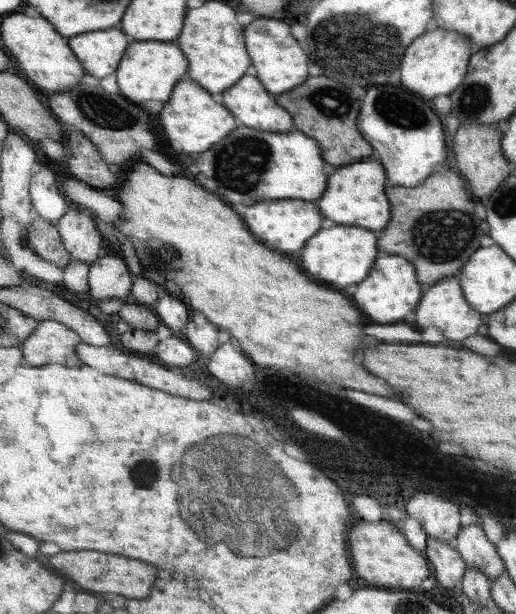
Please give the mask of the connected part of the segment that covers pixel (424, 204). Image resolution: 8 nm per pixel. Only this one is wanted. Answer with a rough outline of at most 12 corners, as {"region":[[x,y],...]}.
{"region":[[463,175],[388,185],[378,248],[424,287],[456,276],[490,234]]}

